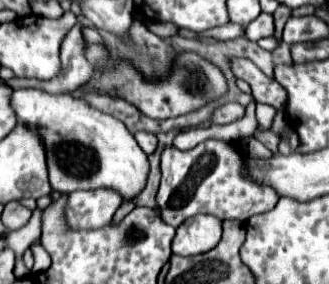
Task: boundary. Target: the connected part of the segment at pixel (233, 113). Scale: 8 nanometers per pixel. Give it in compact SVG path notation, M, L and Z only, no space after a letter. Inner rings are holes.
M227 102L227 104L223 104L223 106L219 106L219 108L213 110L211 124L229 124L229 122L239 120L243 114L245 114L245 110L243 110L241 104Z

